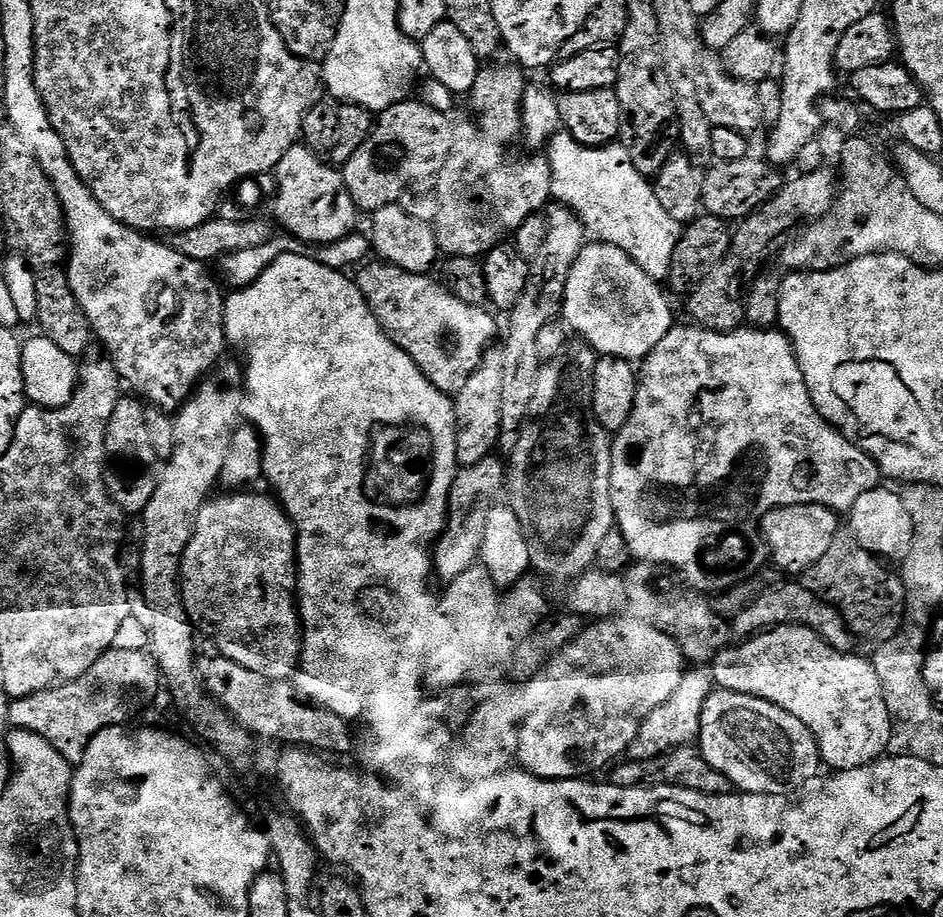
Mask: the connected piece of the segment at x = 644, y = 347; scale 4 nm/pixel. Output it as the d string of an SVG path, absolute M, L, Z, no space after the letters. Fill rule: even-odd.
M599 242L591 243L585 243L580 249L564 280L562 316L564 314L565 322L577 332L575 335L594 353L600 356L616 356L620 360L629 362L643 361L644 357L652 352L652 348L674 326L672 308L664 297L665 289L663 287L660 289L648 277L649 269L638 266L618 246Z

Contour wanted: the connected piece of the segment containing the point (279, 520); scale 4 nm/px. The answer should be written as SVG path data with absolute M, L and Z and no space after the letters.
M241 490L231 494L213 495L205 500L196 516L196 527L192 530L192 537L186 546L184 555L180 557L180 597L184 608L188 612L188 618L197 629L200 628L216 643L215 651L231 662L246 667L266 678L287 681L297 671L300 663L300 649L302 647L302 625L298 619L298 608L294 603L294 591L296 573L296 535L292 527L292 521L284 515L283 508L271 495L259 496L256 490Z

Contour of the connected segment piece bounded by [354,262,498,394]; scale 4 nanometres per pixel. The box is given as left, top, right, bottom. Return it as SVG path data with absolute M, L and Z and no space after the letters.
M371 262L365 263L363 267L359 269L360 273L355 273L354 279L356 281L356 286L359 288L362 295L364 295L364 301L368 304L368 308L372 311L372 317L380 324L380 329L391 339L396 345L400 347L402 351L412 359L413 363L416 364L418 370L424 375L425 379L430 381L439 392L450 394L456 391L461 384L464 383L465 379L470 375L470 373L477 369L481 365L481 358L484 354L484 350L487 348L488 344L492 340L492 335L497 335L498 326L496 330L496 324L492 321L493 313L491 311L483 312L484 308L480 306L473 306L467 304L464 301L460 301L443 287L440 282L435 279L431 280L431 275L421 274L419 272L407 272L401 268L395 268L393 264L385 264L383 262L375 262L376 264L370 264Z

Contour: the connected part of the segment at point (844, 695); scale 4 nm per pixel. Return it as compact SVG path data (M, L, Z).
M781 624L766 632L748 637L747 640L722 649L710 664L710 675L717 689L737 692L754 698L762 698L782 710L786 710L816 741L820 759L829 769L837 772L854 770L858 766L873 764L885 755L892 733L892 719L886 710L878 674L872 668L871 659L851 656L830 648L819 632L799 624Z

